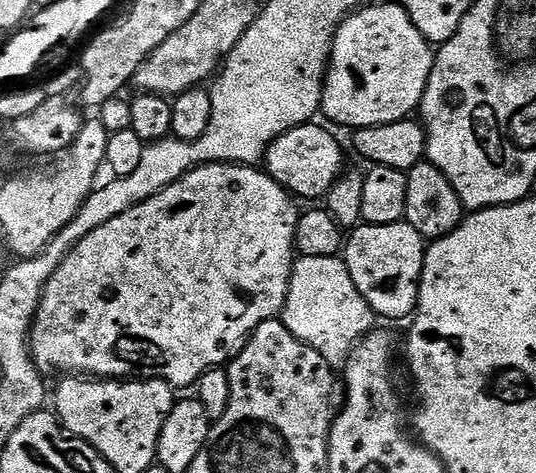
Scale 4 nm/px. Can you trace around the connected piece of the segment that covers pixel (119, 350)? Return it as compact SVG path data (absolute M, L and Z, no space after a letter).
M205 163L189 171L155 197L135 205L135 209L127 209L127 213L119 213L119 217L107 221L107 225L99 225L99 229L87 233L87 237L83 237L83 241L79 241L79 245L75 245L75 249L63 257L63 265L59 265L59 269L51 273L51 281L45 283L41 304L33 317L33 330L29 333L29 351L33 355L33 364L45 377L58 374L61 377L96 377L122 381L161 379L175 389L192 388L201 380L203 373L232 363L259 325L282 314L295 262L297 222L302 216L297 206L298 200L284 191L269 176L268 171L253 165Z

